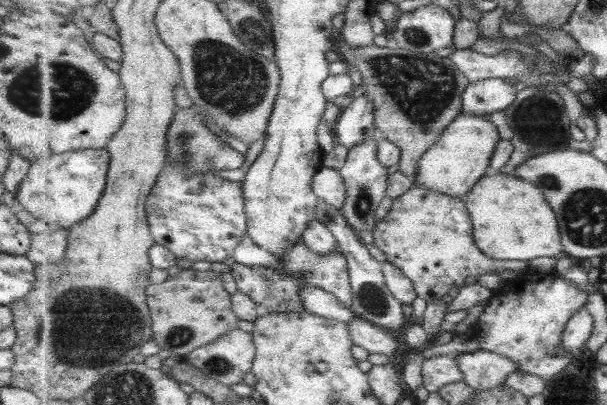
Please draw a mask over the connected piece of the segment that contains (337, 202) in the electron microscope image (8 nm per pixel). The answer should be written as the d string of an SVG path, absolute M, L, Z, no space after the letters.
M323 167L314 176L314 191L320 200L341 209L347 198L346 182L340 171Z

